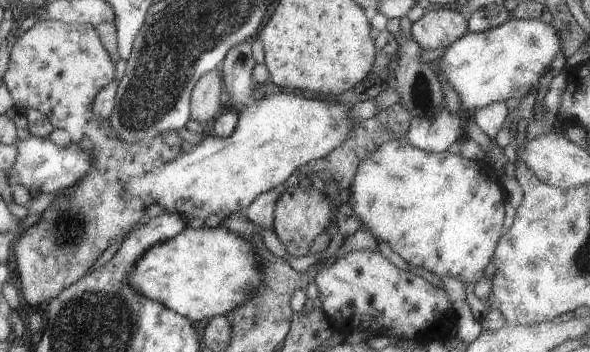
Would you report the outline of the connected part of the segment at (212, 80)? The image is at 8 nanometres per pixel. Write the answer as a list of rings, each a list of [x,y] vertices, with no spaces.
[[[220,66],[206,71],[197,81],[191,92],[191,117],[193,119],[212,122],[212,117],[218,110],[225,107],[220,104],[222,92],[222,75]]]

